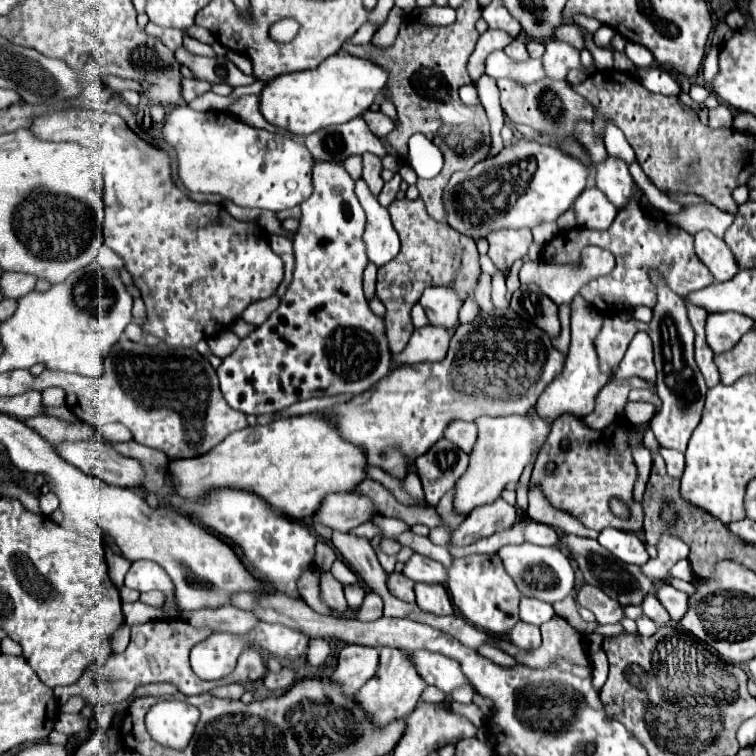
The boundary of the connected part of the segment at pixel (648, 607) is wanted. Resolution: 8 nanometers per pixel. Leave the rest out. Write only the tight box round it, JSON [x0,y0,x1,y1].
[642,595,670,627]

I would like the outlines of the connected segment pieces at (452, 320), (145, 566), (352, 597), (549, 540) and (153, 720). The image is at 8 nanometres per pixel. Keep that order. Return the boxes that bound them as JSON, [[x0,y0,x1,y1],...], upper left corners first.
[[418,287,462,329],[126,561,172,599],[344,583,364,609],[526,521,560,545],[146,701,198,751]]

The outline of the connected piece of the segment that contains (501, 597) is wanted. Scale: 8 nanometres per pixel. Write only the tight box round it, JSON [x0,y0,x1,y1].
[448,555,520,635]

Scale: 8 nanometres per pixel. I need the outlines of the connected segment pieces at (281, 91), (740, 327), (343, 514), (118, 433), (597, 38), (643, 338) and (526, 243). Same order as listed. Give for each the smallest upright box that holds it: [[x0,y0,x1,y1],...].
[[260,53,388,139],[706,313,754,353],[312,493,374,533],[100,423,132,441],[594,25,614,47],[612,331,656,381],[488,229,532,271]]

